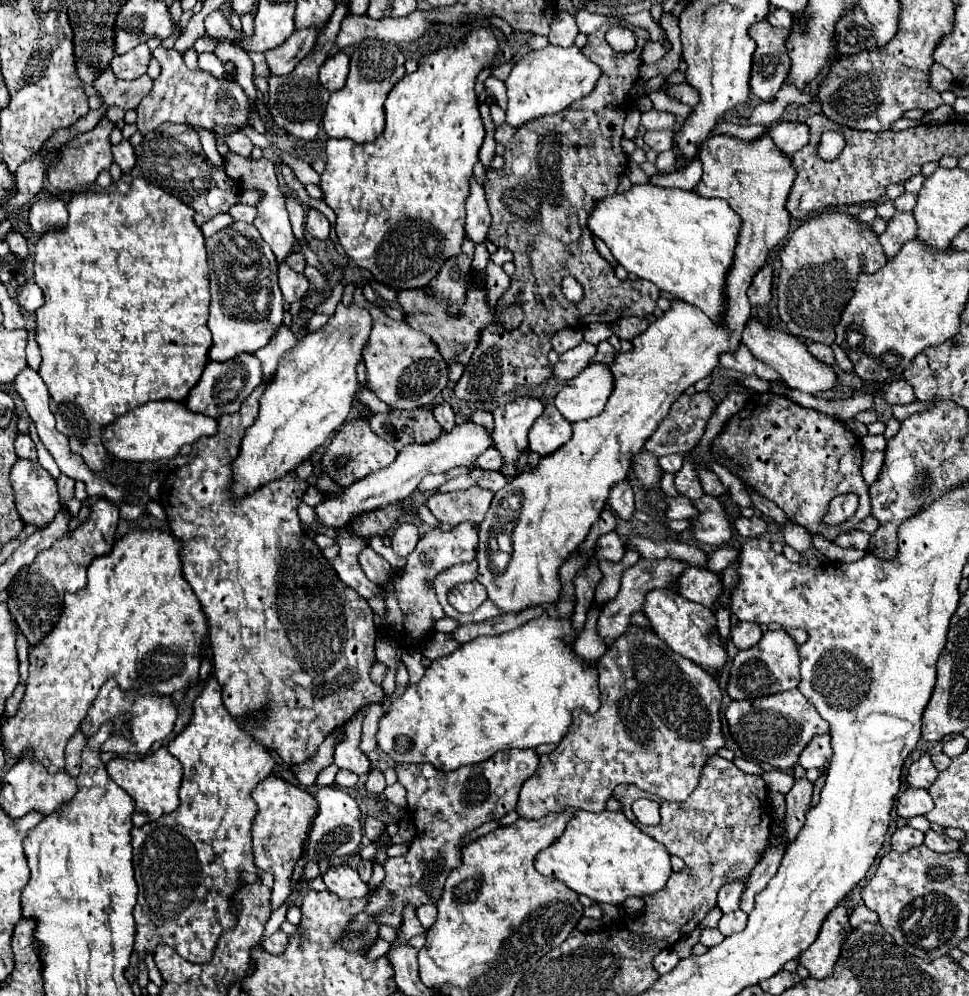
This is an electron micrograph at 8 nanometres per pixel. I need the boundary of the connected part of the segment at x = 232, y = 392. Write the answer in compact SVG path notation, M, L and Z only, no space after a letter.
M246 352L246 356L240 356L238 360L230 360L226 364L218 364L218 362L208 362L198 386L194 386L190 390L190 396L186 400L186 406L194 412L206 414L206 416L222 416L222 414L232 414L236 410L240 410L240 404L250 396L250 392L262 382L262 362Z

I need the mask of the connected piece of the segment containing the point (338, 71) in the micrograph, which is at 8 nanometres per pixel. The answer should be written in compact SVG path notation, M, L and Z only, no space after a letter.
M344 52L332 54L324 62L324 66L320 68L320 74L318 74L318 78L322 80L322 86L328 88L330 92L340 90L346 82L346 76L348 76L348 62L350 62L350 58Z

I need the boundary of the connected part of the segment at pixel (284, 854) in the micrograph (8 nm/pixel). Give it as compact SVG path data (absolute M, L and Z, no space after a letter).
M268 776L262 780L254 792L252 792L254 802L258 804L258 814L254 818L254 828L252 828L252 854L254 854L254 864L258 870L272 872L274 874L274 888L272 888L272 912L284 904L288 898L288 886L292 884L292 874L296 862L304 854L304 840L306 832L314 820L314 812L318 812L318 800L314 800L314 794L308 790L294 786L280 776Z

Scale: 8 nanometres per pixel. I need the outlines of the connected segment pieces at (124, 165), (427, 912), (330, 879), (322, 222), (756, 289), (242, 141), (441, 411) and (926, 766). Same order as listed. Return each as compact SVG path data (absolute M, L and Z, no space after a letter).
M122 140L120 144L112 146L112 154L114 154L114 162L120 166L122 174L130 172L136 164L136 156L134 156L134 148L128 140Z
M426 904L426 906L416 910L416 916L418 916L418 920L422 922L424 928L430 928L436 922L436 918L438 918L438 910L436 910L436 906L428 906Z
M330 866L322 878L324 878L328 890L344 900L366 898L370 892L368 884L362 882L358 872L350 866Z
M308 210L306 212L306 232L318 240L328 240L330 238L328 218L324 214L320 214L318 210Z
M762 266L748 288L748 298L752 306L766 306L772 300L772 266Z
M236 132L236 134L228 136L228 146L230 146L230 150L234 150L240 156L250 156L250 152L254 148L250 138L246 134L242 134L242 132Z
M448 402L436 404L436 406L432 408L432 412L434 412L436 422L444 428L444 432L450 432L450 430L456 426L456 416L454 416L454 412L452 412L452 408L450 408Z
M922 754L918 758L918 762L914 762L908 770L908 784L914 788L930 788L930 784L936 780L938 770L932 764L932 758L928 754Z

